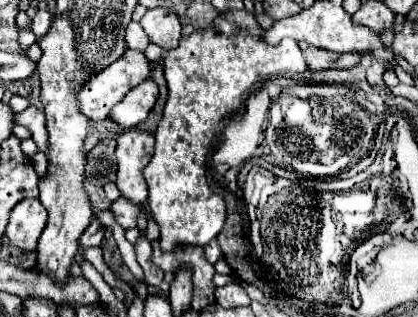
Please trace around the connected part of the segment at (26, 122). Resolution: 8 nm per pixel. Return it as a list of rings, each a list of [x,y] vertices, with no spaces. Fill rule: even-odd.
[[[30,105],[28,109],[16,113],[16,123],[20,123],[20,125],[24,125],[24,127],[30,129],[34,143],[48,157],[50,145],[48,145],[48,131],[46,131],[46,125],[44,125],[44,113]]]

